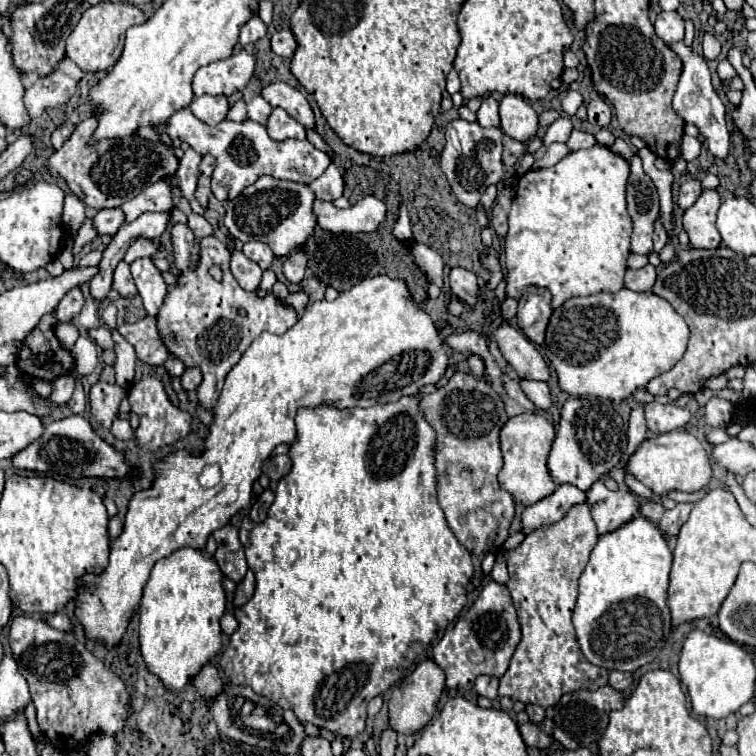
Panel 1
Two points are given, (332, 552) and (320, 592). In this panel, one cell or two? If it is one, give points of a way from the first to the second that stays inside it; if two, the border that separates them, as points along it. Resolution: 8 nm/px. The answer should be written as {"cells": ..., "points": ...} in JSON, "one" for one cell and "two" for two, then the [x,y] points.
{"cells":"one","points":[[326,572]]}

